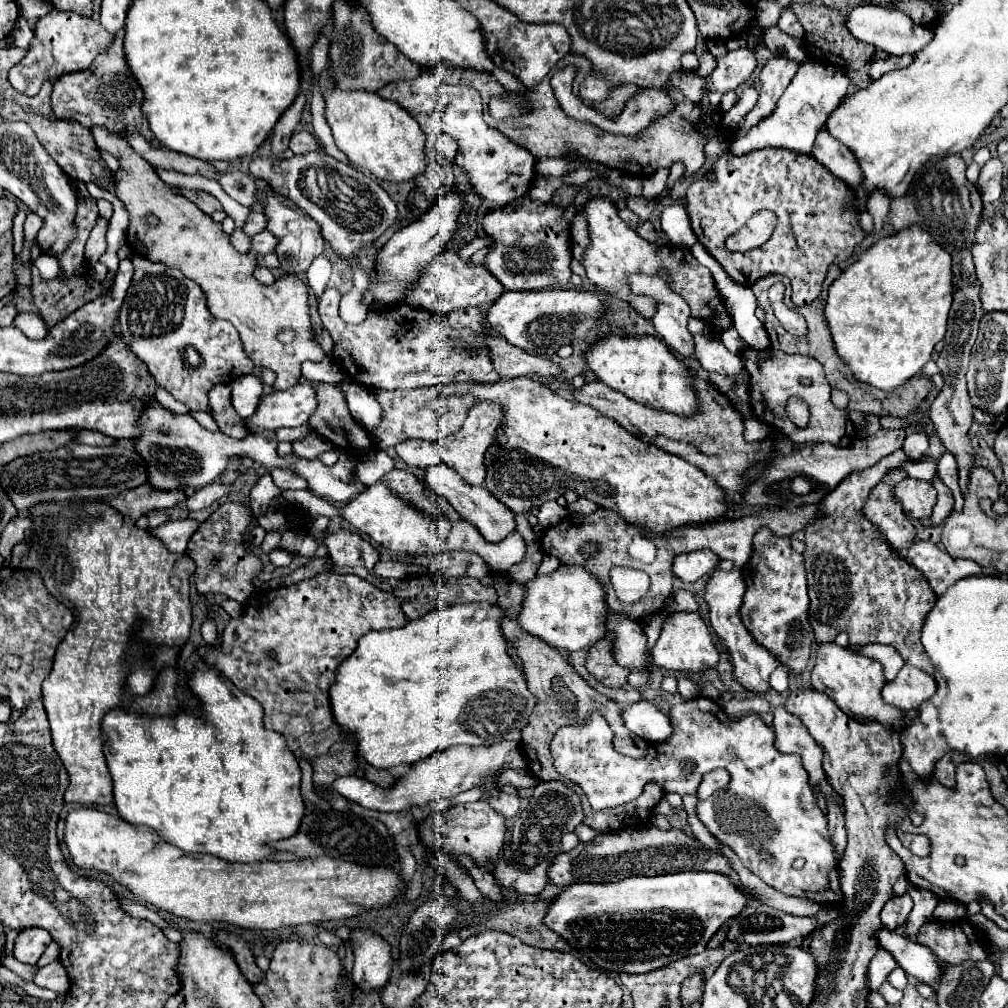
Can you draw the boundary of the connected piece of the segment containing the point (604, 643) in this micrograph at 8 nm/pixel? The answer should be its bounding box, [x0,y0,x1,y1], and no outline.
[586,639,630,689]

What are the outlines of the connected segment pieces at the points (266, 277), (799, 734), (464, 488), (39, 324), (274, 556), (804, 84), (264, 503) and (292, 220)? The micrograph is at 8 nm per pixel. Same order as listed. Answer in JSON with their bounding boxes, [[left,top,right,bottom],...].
[[254,265,276,285],[774,707,842,805],[424,463,516,543],[14,313,48,339],[268,549,296,567],[730,59,850,155],[250,473,274,517],[260,191,324,275]]

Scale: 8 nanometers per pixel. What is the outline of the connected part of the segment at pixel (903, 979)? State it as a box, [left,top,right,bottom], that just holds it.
[886,967,908,991]

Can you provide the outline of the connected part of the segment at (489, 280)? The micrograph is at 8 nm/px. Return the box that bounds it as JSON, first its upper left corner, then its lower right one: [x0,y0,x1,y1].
[406,249,504,313]

